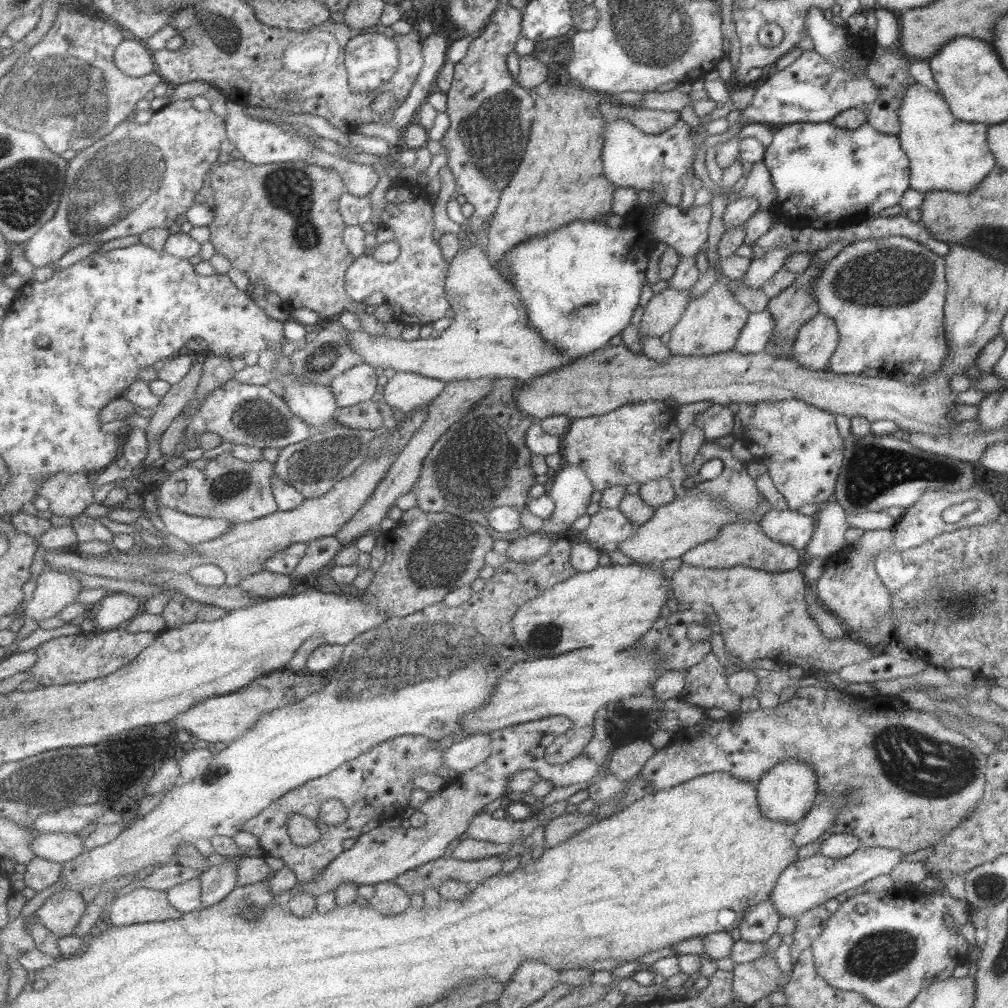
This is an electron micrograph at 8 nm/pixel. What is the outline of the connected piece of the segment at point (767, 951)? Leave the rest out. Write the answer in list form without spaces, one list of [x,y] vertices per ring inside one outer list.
[[[773,933],[762,942],[764,955],[751,962],[736,964],[733,967],[731,992],[736,1000],[745,1006],[754,1006],[757,1000],[767,998],[779,985],[783,974],[775,964],[773,952],[780,944],[781,936]]]

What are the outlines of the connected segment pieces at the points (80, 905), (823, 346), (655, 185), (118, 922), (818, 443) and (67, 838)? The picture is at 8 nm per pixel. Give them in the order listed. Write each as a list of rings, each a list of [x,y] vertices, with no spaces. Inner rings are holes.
[[[60,890],[49,896],[35,914],[55,936],[64,937],[75,934],[78,924],[85,914],[88,902],[81,892]]]
[[[818,312],[801,325],[789,354],[800,367],[825,371],[837,343],[838,332],[835,323]]]
[[[620,118],[607,122],[603,144],[604,176],[618,187],[663,189],[664,202],[669,206],[679,206],[682,191],[679,178],[691,171],[694,161],[691,131],[680,118],[661,134],[643,134],[630,122]]]
[[[140,887],[119,896],[109,914],[111,924],[117,927],[133,923],[181,920],[185,913],[175,908],[168,899],[168,891]]]
[[[762,400],[757,403],[749,403],[749,405],[755,405],[755,409],[749,419],[749,431],[740,439],[745,442],[745,447],[752,454],[752,461],[765,464],[766,472],[770,476],[773,486],[785,498],[787,510],[797,511],[799,507],[811,503],[820,505],[829,503],[834,494],[844,447],[844,441],[837,435],[837,429],[835,429],[835,415],[795,400],[779,402]]]
[[[39,832],[32,849],[39,857],[53,862],[66,863],[75,860],[85,850],[86,839],[69,832]]]

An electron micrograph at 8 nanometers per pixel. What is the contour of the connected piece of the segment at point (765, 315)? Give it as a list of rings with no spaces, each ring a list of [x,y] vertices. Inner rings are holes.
[[[766,308],[763,311],[750,313],[732,350],[741,354],[761,352],[772,330],[773,321]]]

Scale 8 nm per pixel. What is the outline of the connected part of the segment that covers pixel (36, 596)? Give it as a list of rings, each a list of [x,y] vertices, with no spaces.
[[[45,571],[37,580],[31,599],[23,605],[22,618],[34,618],[40,624],[58,617],[60,612],[75,602],[77,593],[85,589],[79,579],[59,571]]]

